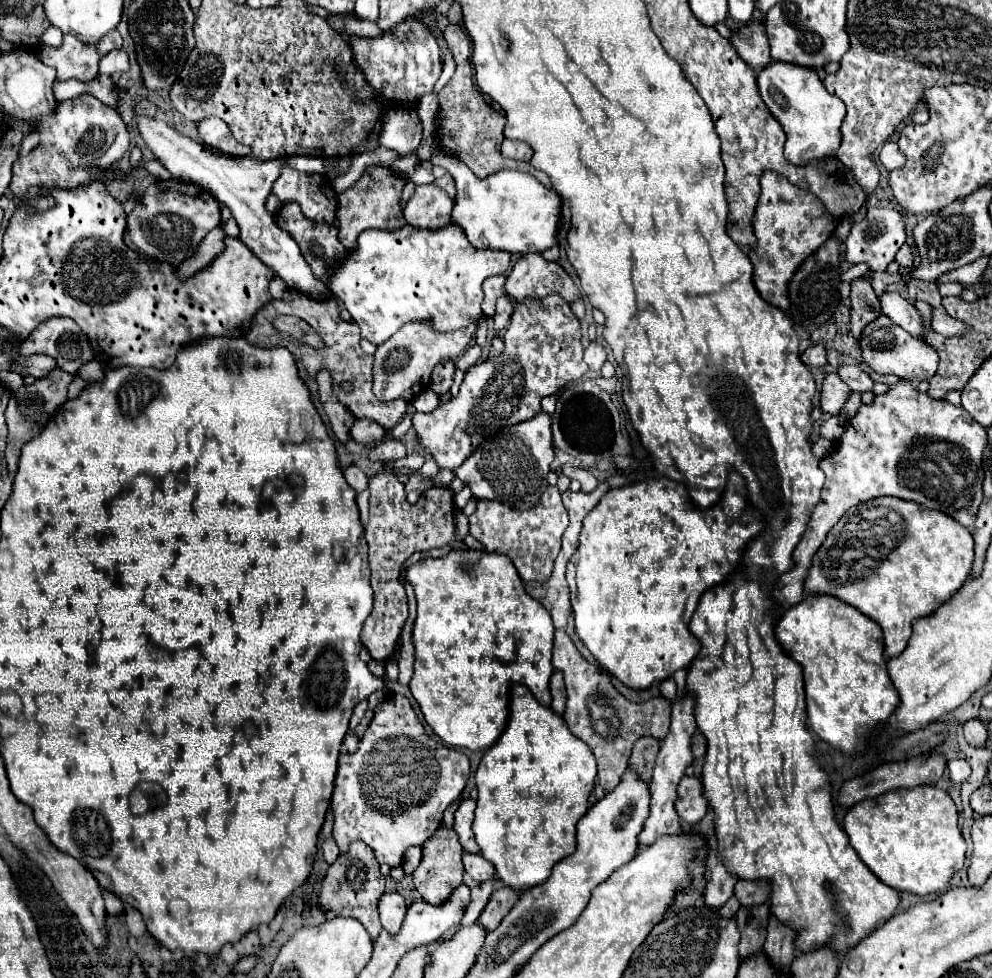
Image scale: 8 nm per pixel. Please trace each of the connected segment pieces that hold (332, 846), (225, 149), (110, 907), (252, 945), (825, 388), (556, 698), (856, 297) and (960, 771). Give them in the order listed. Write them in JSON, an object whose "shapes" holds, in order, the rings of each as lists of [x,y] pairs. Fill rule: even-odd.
{"shapes":[[[[328,837],[328,839],[324,839],[324,845],[322,845],[322,849],[324,849],[324,859],[328,861],[328,863],[334,863],[336,861],[336,857],[338,857],[338,847],[336,847],[336,841],[334,841],[334,837]]],[[[208,117],[208,119],[202,119],[198,123],[198,135],[200,135],[200,141],[206,143],[208,147],[224,153],[224,155],[230,155],[230,157],[246,157],[250,155],[250,147],[242,145],[242,143],[236,143],[236,139],[232,139],[232,133],[228,131],[228,125],[216,117]]],[[[102,891],[104,903],[106,903],[106,913],[122,913],[122,901],[114,897],[110,891]]],[[[250,931],[248,935],[244,935],[236,945],[234,949],[244,957],[244,955],[254,955],[258,953],[260,949],[260,937],[258,937],[258,931]]],[[[826,373],[824,383],[822,383],[822,395],[820,395],[820,407],[824,413],[838,415],[844,401],[848,399],[850,389],[846,387],[844,381],[838,379],[836,373]]],[[[555,670],[550,679],[550,693],[552,696],[553,710],[555,713],[565,711],[566,705],[566,689],[564,685],[563,675],[561,671]]],[[[864,277],[852,279],[850,283],[850,301],[852,301],[852,333],[858,339],[864,325],[874,321],[880,315],[880,303],[870,287],[870,283]]],[[[956,757],[948,763],[948,773],[950,773],[950,781],[952,783],[964,783],[970,775],[970,767],[966,763],[966,759],[962,757]]]]}

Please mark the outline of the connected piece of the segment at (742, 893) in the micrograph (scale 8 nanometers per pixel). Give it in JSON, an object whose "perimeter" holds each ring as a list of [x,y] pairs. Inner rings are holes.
{"perimeter":[[[740,879],[736,883],[736,897],[742,905],[760,905],[770,899],[770,883],[766,879],[746,881]]]}

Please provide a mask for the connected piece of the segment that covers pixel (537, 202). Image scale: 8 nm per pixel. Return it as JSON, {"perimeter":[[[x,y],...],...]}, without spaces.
{"perimeter":[[[440,147],[432,153],[432,163],[442,165],[456,181],[458,193],[452,211],[452,223],[458,225],[476,249],[498,249],[508,253],[542,253],[556,245],[556,231],[560,219],[562,199],[554,189],[546,189],[536,177],[522,171],[498,171],[496,175],[478,179],[472,171],[456,159],[456,155],[442,153]]]}

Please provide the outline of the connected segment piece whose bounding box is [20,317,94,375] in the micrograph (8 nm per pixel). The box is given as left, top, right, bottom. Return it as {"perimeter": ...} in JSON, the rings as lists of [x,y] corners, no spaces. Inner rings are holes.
{"perimeter":[[[52,317],[40,323],[40,327],[36,327],[36,331],[32,331],[32,335],[22,341],[20,353],[24,357],[34,353],[50,355],[56,359],[58,367],[70,375],[76,375],[84,363],[94,359],[88,337],[68,317]]]}

